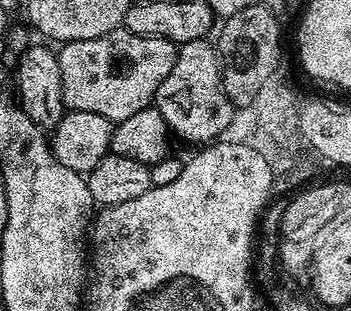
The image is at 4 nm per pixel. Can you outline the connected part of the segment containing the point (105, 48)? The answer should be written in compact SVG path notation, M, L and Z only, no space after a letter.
M124 29L95 37L91 41L60 44L59 73L63 77L63 101L71 111L99 113L115 125L127 121L139 109L156 100L159 85L175 69L178 44L159 37L143 37Z

